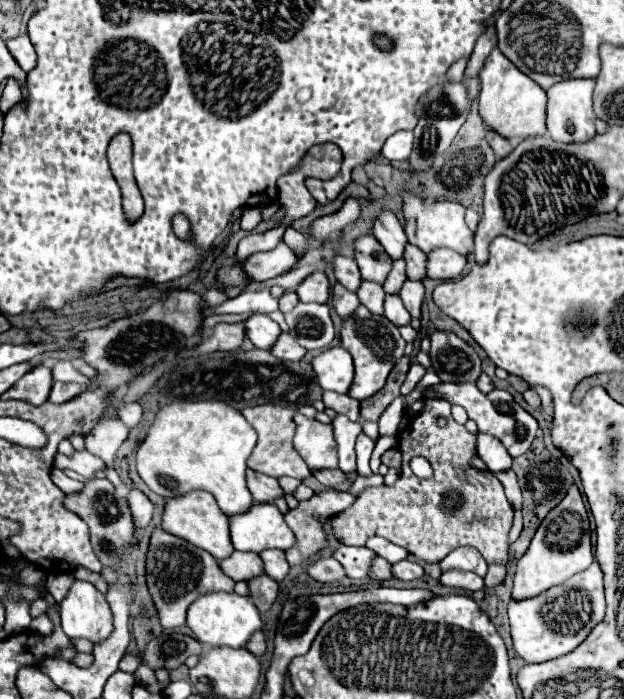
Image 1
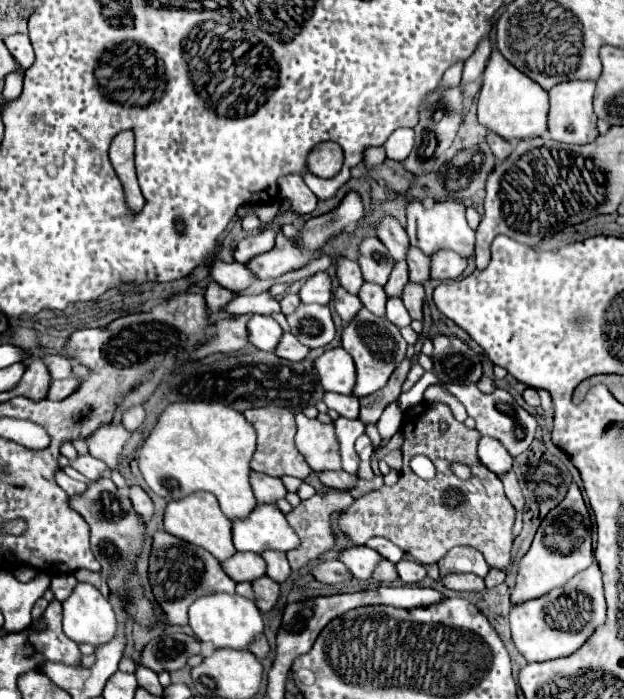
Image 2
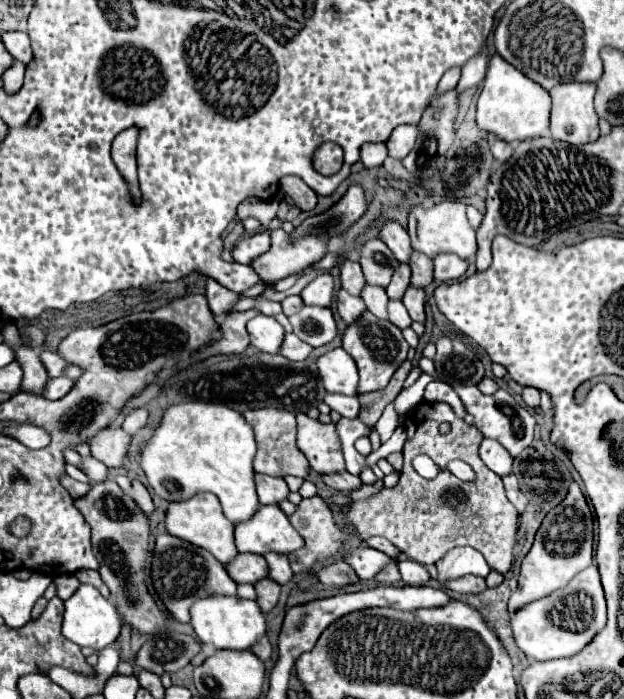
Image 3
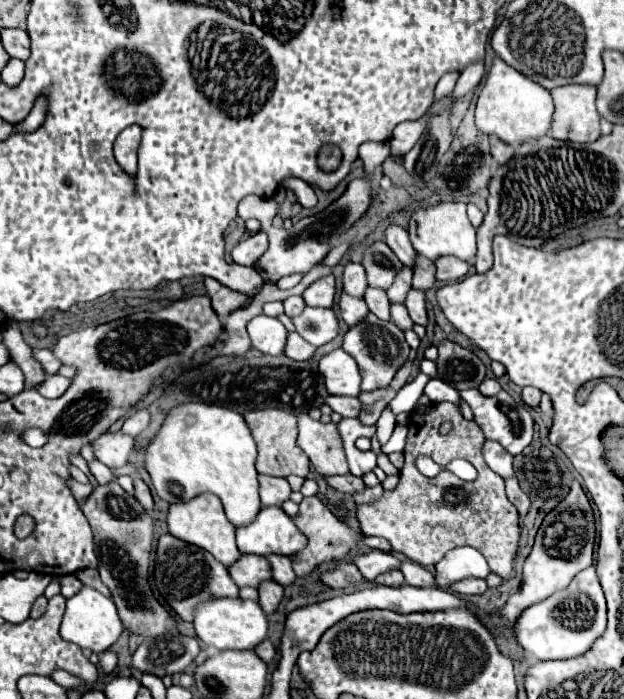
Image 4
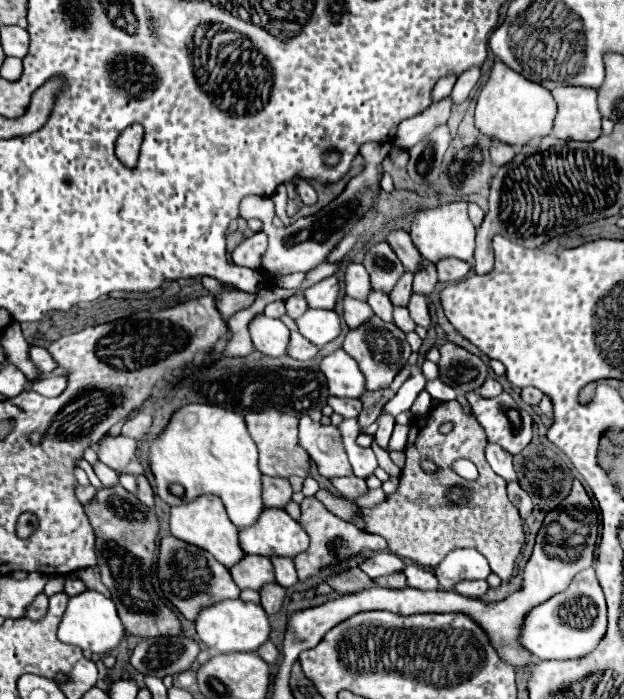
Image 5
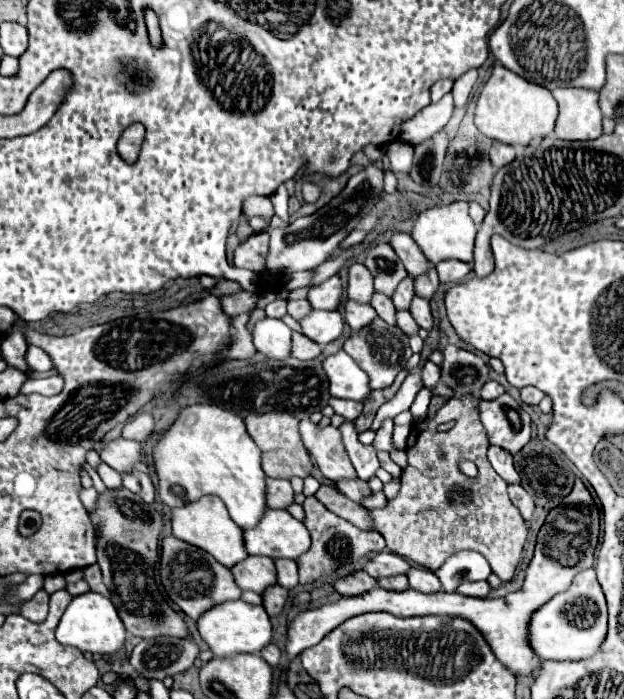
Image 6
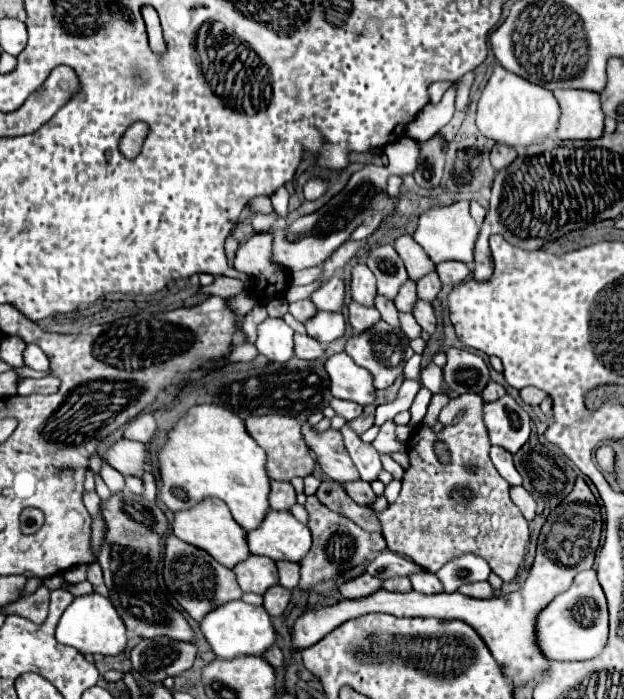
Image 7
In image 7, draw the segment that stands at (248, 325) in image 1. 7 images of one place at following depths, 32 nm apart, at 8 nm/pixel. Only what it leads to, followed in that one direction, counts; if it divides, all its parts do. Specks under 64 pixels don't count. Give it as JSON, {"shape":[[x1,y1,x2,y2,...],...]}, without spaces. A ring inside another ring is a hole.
{"shape":[[266,318,258,324,258,338,256,348,268,360,284,362,294,356,294,330,282,318]]}

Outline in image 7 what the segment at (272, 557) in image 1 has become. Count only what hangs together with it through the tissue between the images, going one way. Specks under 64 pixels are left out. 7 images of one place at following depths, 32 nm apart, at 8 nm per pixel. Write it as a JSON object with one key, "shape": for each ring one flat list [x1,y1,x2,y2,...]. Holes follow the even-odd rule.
{"shape":[[280,560,276,562,278,566,278,578,280,578,280,584,284,588,294,588,298,586,298,580,300,580,300,566,296,562,290,562,290,560]]}

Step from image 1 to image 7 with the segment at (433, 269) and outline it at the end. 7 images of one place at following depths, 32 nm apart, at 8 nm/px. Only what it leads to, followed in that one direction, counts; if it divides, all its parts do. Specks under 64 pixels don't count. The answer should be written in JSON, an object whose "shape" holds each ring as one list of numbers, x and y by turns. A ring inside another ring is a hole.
{"shape":[[440,262,436,266,436,272,438,272,442,284,456,286,456,284,460,284,460,282,464,282,468,278,470,268,464,262]]}

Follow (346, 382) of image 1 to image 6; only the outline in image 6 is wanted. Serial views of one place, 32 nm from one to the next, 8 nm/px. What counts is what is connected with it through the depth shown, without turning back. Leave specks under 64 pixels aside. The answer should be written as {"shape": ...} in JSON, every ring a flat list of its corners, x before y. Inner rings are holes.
{"shape":[[344,350,328,356,322,362,322,368,328,376,330,394,334,398,350,398,364,402,364,398,370,394,366,372]]}

